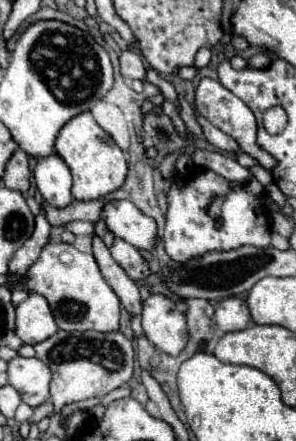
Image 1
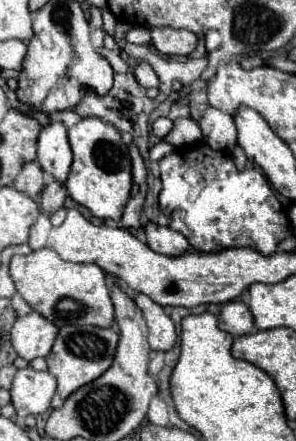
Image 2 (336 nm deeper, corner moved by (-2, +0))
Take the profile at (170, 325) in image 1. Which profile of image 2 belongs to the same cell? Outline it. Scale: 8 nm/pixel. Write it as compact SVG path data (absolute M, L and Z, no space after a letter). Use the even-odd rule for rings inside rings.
M138 293L136 297L136 305L142 309L144 319L148 323L150 347L154 351L170 351L178 337L170 315L166 315L166 311L160 305L156 305L148 295L142 295L142 293Z

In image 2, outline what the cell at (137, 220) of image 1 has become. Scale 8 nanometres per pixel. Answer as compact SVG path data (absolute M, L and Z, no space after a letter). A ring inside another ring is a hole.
M152 221L144 227L144 235L146 235L146 243L150 245L150 249L162 255L180 255L190 247L186 237L182 237L182 233L170 227L160 227Z

